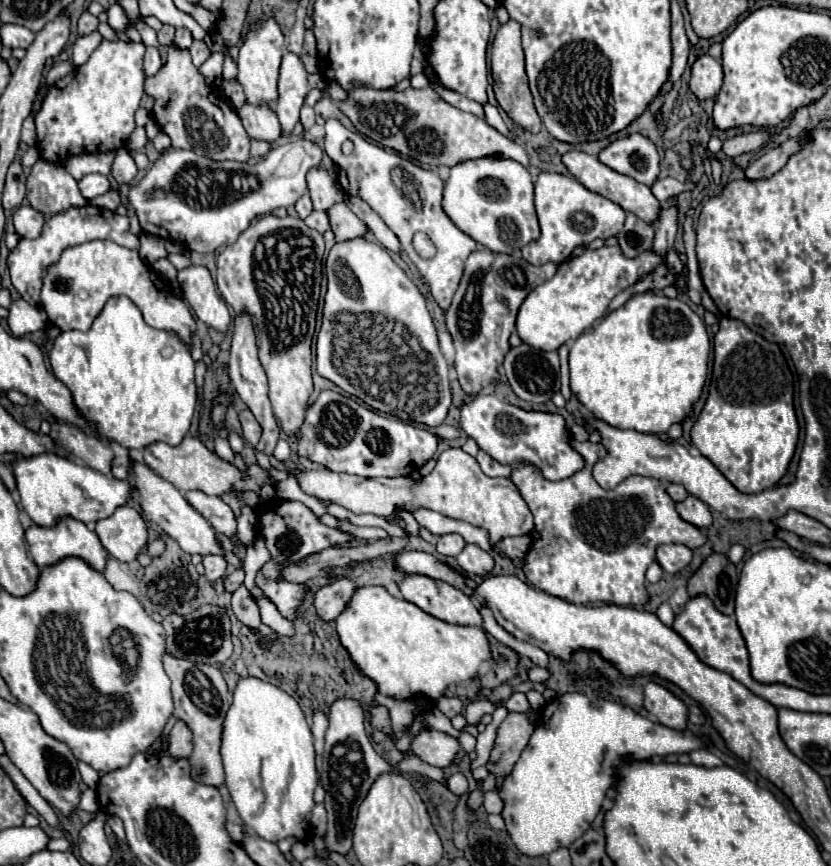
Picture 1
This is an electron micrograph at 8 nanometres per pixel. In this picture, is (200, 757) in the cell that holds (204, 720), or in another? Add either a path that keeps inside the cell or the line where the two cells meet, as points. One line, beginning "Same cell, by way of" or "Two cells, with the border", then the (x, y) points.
Same cell, by way of (199, 739)

